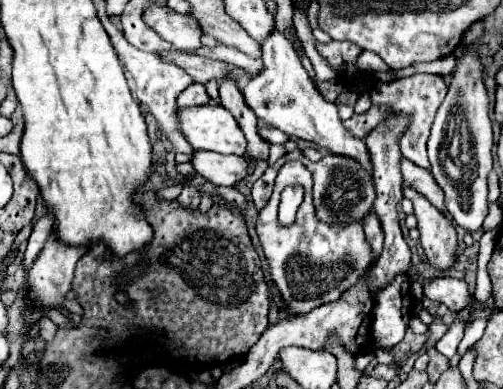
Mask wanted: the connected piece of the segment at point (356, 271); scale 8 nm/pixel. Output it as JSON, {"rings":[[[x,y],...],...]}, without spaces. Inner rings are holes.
{"rings":[[[288,161],[278,171],[274,193],[266,207],[258,213],[256,231],[264,255],[270,263],[272,283],[278,287],[290,313],[296,315],[310,313],[314,307],[338,301],[344,291],[354,287],[358,279],[366,277],[368,267],[372,267],[376,261],[376,255],[366,241],[362,221],[352,221],[348,225],[332,225],[316,217],[316,209],[312,205],[312,177],[308,175],[308,169],[298,161]],[[296,183],[302,185],[306,191],[304,201],[298,207],[296,221],[292,225],[282,225],[278,221],[280,191]]]}

